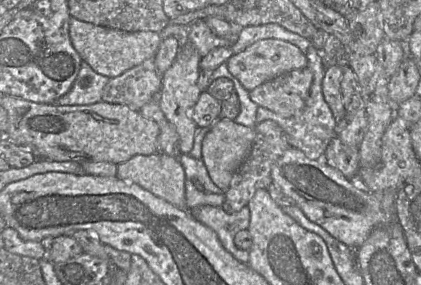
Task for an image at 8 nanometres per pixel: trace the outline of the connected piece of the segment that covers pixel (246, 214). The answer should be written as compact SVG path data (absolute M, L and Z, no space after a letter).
M204 205L188 210L189 214L210 227L218 236L222 246L238 261L247 264L249 251L239 249L234 243L237 232L247 230L250 224L250 210L247 206L229 214L221 207Z

